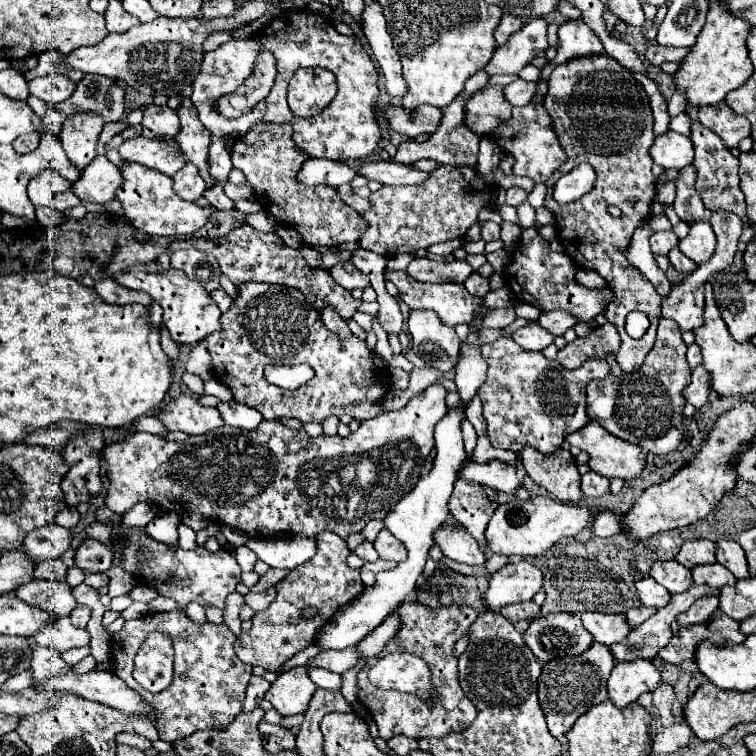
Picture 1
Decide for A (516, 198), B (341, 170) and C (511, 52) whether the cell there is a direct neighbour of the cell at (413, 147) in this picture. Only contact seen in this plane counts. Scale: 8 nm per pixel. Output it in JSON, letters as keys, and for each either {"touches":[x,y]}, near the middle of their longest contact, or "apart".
{"A":"apart","B":"apart","C":{"touches":[487,74]}}

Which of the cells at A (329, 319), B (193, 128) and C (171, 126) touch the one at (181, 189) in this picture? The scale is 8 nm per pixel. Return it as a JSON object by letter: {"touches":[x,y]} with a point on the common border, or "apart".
{"A":"apart","B":{"touches":[198,172]},"C":"apart"}

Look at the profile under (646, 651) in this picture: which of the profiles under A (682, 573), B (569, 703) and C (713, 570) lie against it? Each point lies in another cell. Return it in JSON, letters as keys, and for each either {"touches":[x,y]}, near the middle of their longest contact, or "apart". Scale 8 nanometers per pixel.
{"A":{"touches":[684,591]},"B":{"touches":[612,654]},"C":{"touches":[707,586]}}

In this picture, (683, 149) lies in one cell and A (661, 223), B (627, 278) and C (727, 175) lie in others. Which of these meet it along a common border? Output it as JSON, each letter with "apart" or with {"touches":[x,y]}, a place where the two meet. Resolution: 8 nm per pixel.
{"A":"apart","B":{"touches":[649,150]},"C":{"touches":[693,148]}}

